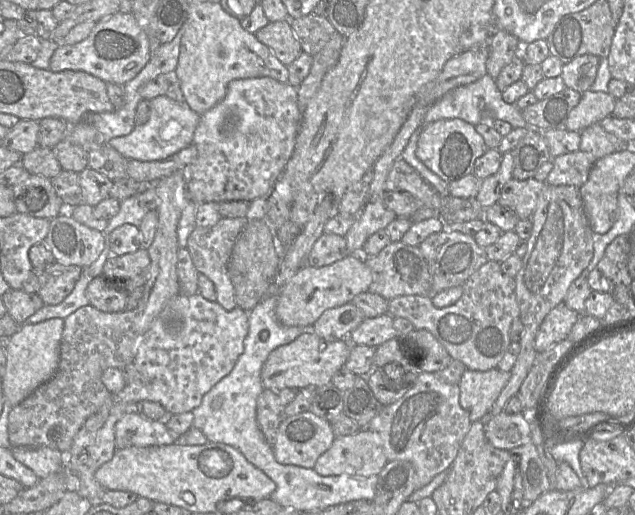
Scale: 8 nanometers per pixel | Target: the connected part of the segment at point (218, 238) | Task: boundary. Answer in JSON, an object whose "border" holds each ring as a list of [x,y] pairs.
{"border":[[[222,217],[215,225],[194,227],[188,234],[185,247],[188,249],[197,273],[207,276],[216,289],[216,302],[224,309],[237,307],[234,286],[228,272],[228,264],[234,243],[248,223],[248,217]]]}

